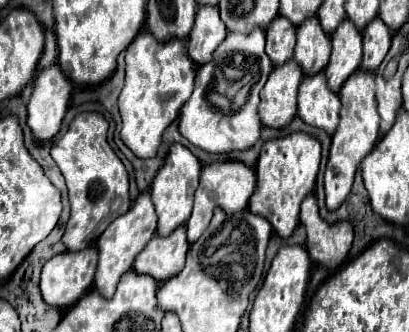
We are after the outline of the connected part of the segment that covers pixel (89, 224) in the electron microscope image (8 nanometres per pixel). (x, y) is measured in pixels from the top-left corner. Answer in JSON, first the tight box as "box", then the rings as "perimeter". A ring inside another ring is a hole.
{"box":[51,111,131,251],"perimeter":[[[85,111],[71,121],[69,131],[51,147],[51,157],[69,187],[71,217],[63,235],[67,251],[81,251],[93,245],[93,237],[97,239],[115,217],[123,215],[131,207],[129,173],[119,155],[107,143],[107,129],[109,125],[101,113]]]}

